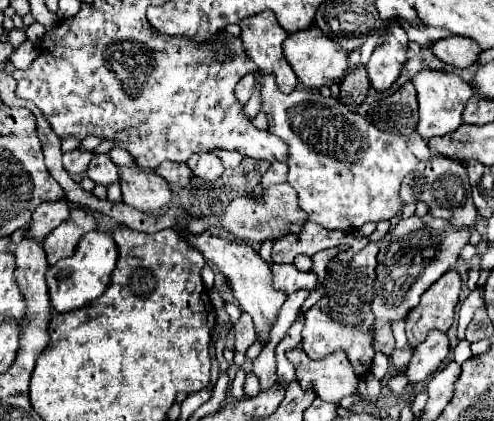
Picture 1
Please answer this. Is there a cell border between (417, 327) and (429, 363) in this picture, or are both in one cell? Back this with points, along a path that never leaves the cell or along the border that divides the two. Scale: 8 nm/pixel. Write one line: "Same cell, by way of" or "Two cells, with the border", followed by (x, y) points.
Two cells, with the border (404, 372), (411, 357), (414, 355), (415, 347), (418, 347), (432, 330), (447, 332)

